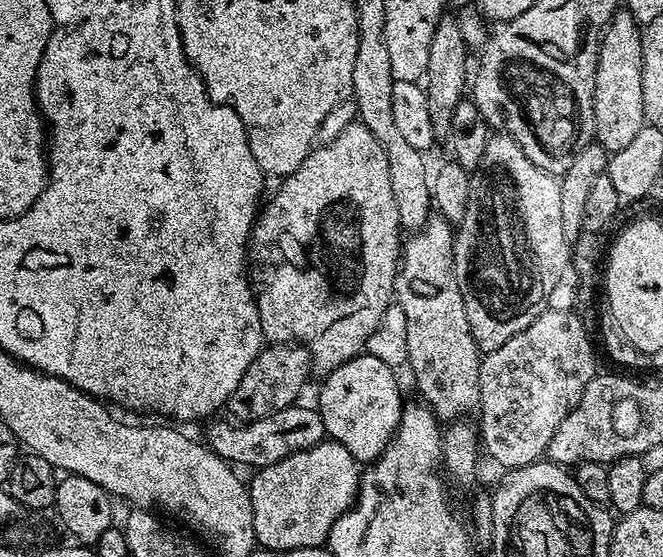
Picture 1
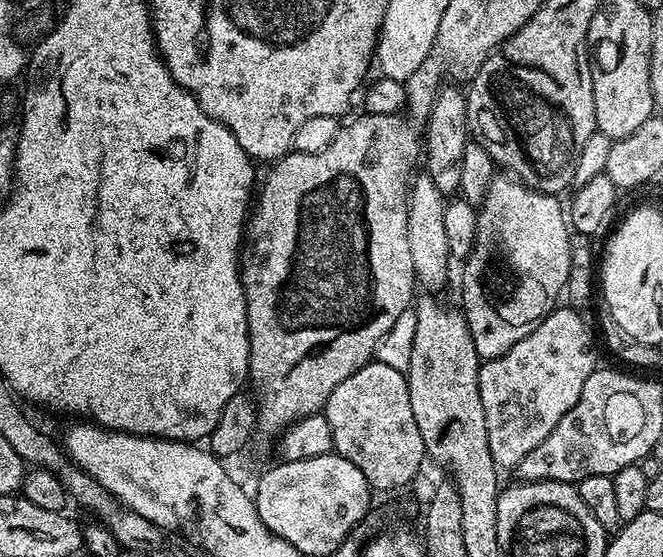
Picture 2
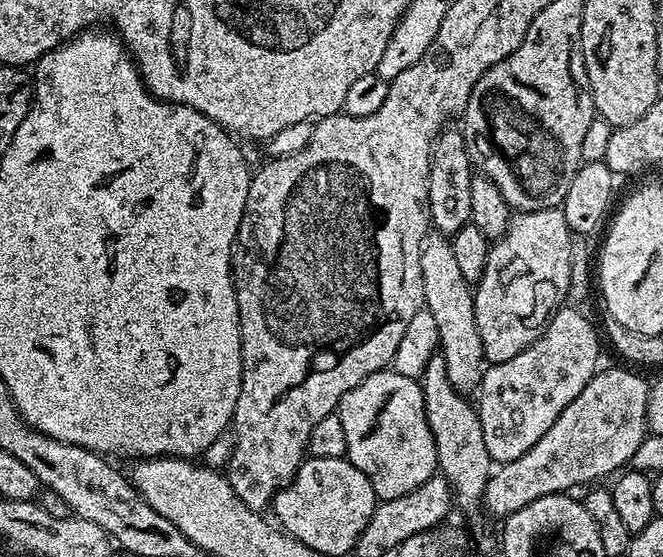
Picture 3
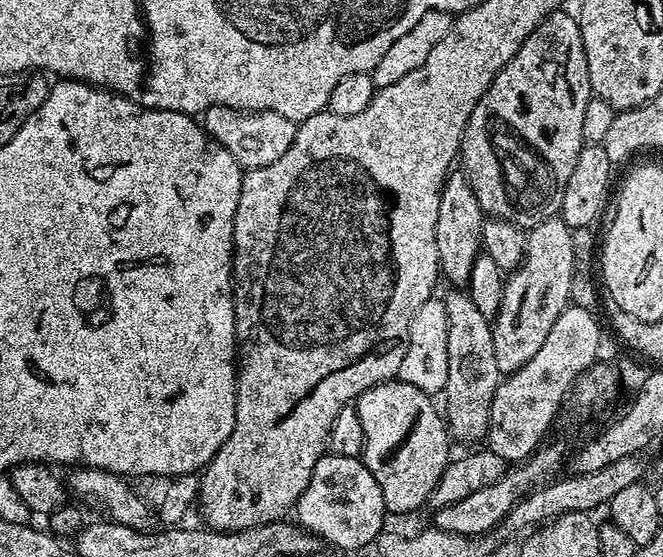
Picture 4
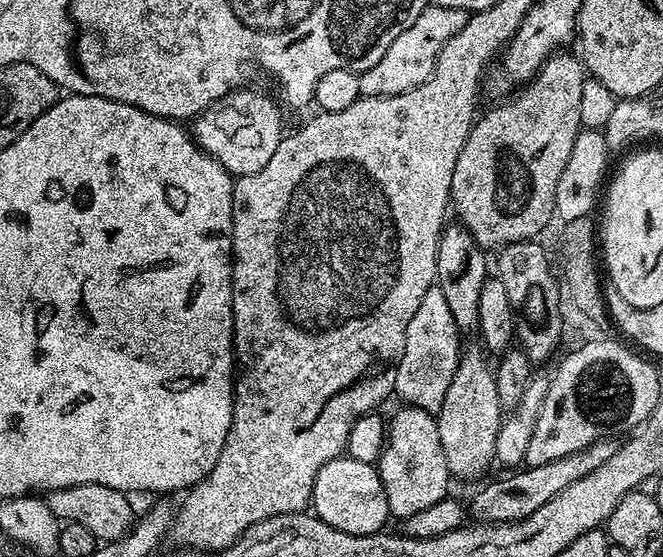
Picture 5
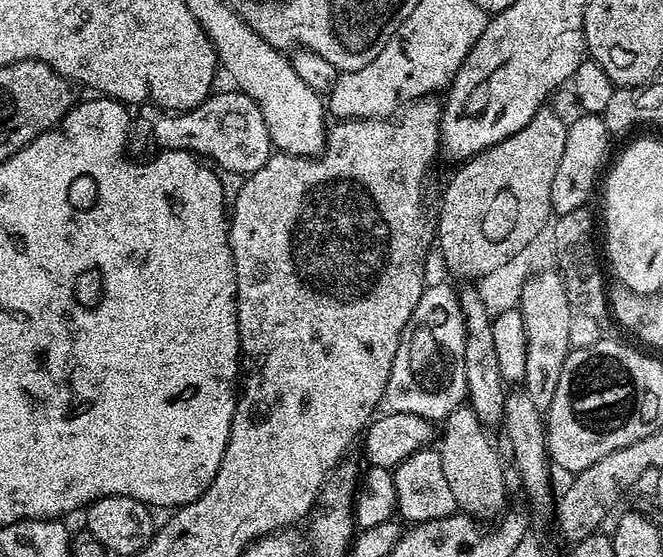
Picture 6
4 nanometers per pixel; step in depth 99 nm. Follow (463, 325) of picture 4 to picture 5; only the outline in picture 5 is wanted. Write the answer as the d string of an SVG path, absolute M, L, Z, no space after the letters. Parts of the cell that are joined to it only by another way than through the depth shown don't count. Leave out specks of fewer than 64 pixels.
M477 348L461 351L454 382L450 382L450 390L446 390L446 398L442 398L440 411L435 413L438 438L442 438L442 454L446 454L449 473L464 480L472 480L488 467L493 467L502 419L493 365L488 365L489 357Z

